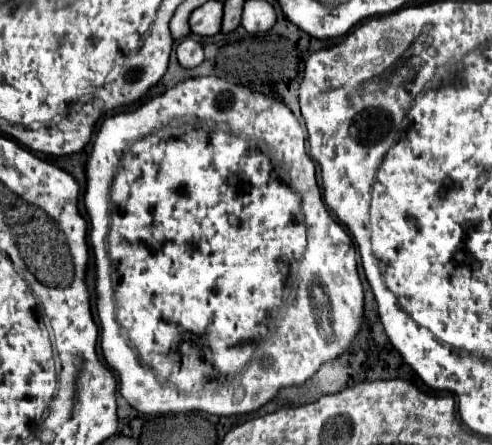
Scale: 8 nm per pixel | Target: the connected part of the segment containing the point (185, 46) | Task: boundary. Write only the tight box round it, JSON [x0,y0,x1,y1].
[175,37,203,69]

